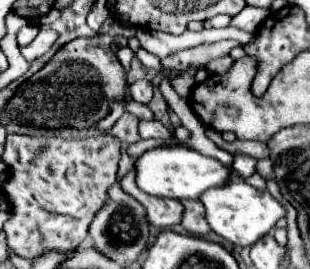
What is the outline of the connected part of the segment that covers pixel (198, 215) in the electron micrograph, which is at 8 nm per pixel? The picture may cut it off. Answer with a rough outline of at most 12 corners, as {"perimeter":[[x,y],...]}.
{"perimeter":[[181,199],[185,207],[181,225],[191,235],[205,235],[203,203]]}

